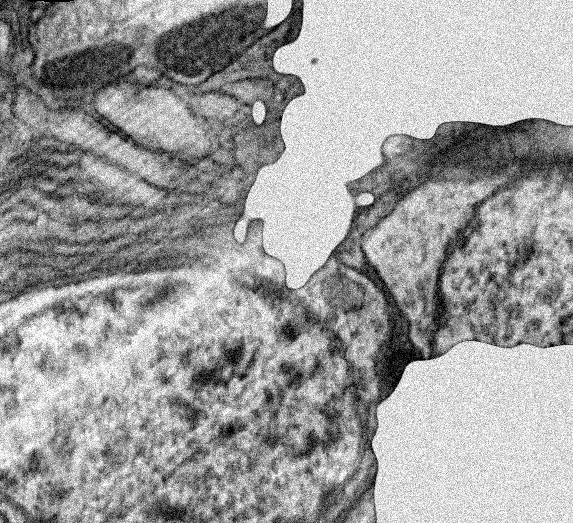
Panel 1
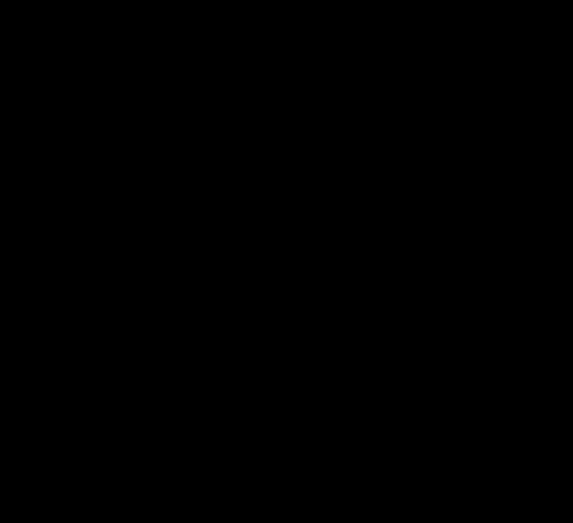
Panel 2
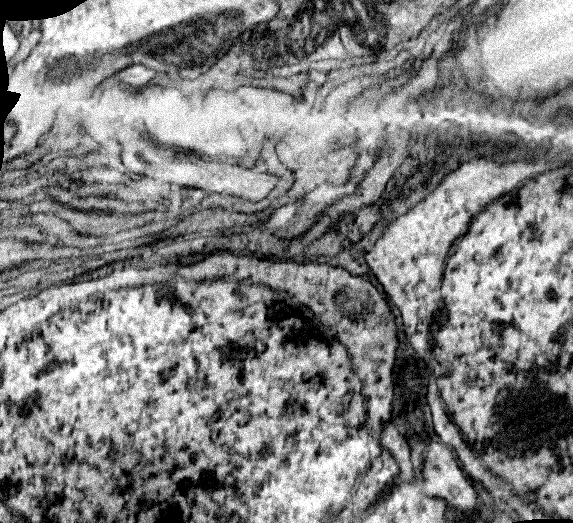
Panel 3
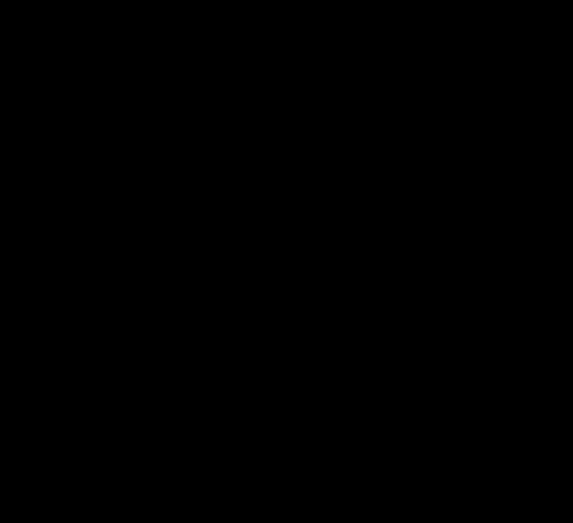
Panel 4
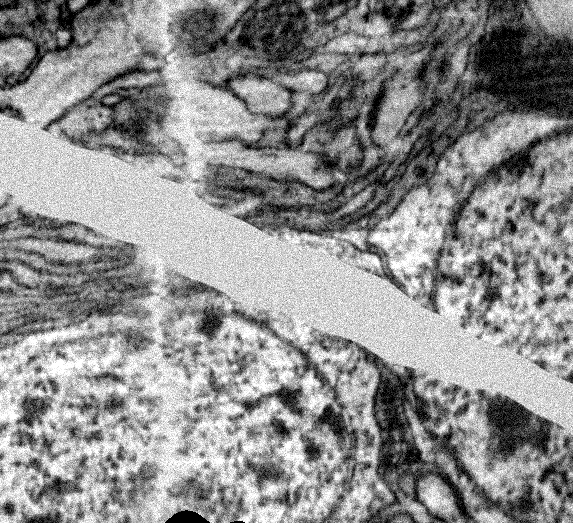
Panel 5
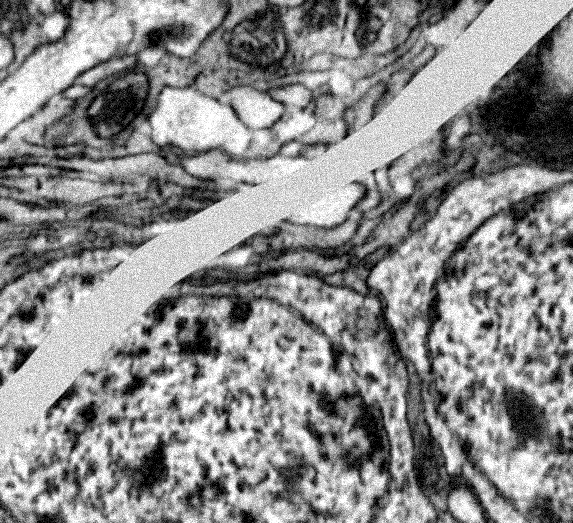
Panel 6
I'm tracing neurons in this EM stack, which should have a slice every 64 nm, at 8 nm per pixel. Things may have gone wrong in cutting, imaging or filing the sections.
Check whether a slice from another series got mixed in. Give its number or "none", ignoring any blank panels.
none

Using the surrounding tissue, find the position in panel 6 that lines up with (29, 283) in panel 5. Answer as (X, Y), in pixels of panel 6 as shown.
(31, 211)

